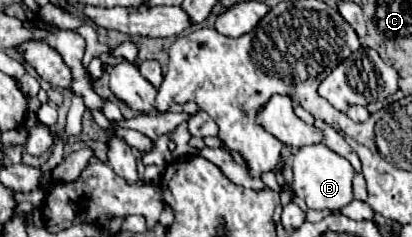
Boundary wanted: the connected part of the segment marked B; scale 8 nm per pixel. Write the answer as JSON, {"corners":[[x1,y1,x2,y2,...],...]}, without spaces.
{"corners":[[308,145,294,153,292,159,294,169,294,193,306,201,310,209,328,209,328,211,340,211,348,203,354,201,352,195,352,179,356,175,354,167,348,163,348,159,340,157,338,153,330,151,326,145]]}

